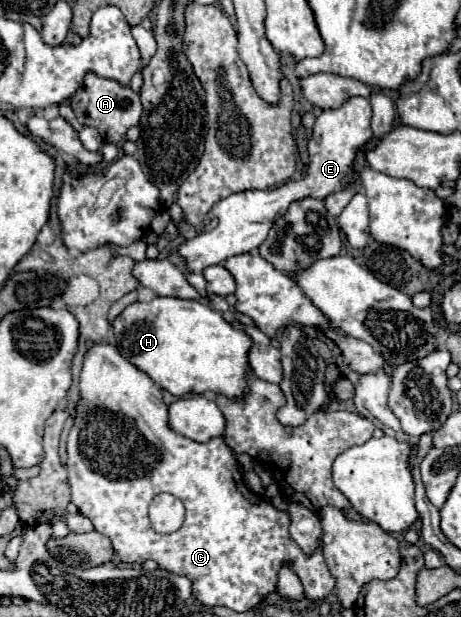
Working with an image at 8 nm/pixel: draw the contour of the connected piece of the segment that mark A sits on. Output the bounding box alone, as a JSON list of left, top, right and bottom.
[69,74,141,146]

